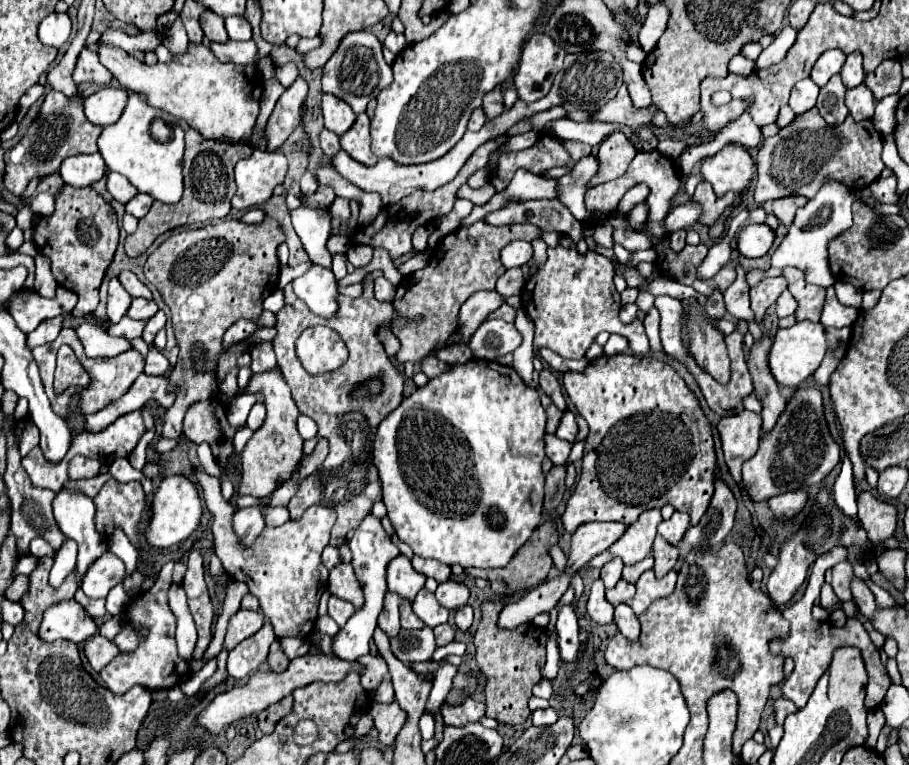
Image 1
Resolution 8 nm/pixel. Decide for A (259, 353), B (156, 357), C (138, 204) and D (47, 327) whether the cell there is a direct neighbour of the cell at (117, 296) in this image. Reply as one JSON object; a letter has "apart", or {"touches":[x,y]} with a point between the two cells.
{"A":"apart","B":"apart","C":"apart","D":"apart"}

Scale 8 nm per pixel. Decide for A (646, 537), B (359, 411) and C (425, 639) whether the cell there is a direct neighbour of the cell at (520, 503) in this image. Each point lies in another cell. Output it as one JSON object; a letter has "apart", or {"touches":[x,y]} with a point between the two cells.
{"A":"apart","B":{"touches":[372,447]},"C":"apart"}

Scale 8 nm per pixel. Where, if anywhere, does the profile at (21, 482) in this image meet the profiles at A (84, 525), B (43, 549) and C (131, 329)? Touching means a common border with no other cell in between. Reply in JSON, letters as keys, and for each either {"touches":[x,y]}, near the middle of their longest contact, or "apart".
{"A":{"touches":[55,519]},"B":{"touches":[45,540]},"C":"apart"}

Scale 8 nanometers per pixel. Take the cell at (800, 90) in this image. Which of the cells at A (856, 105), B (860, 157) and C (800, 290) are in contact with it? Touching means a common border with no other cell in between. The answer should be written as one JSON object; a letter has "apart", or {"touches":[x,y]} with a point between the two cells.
{"A":"apart","B":{"touches":[806,110]},"C":"apart"}

